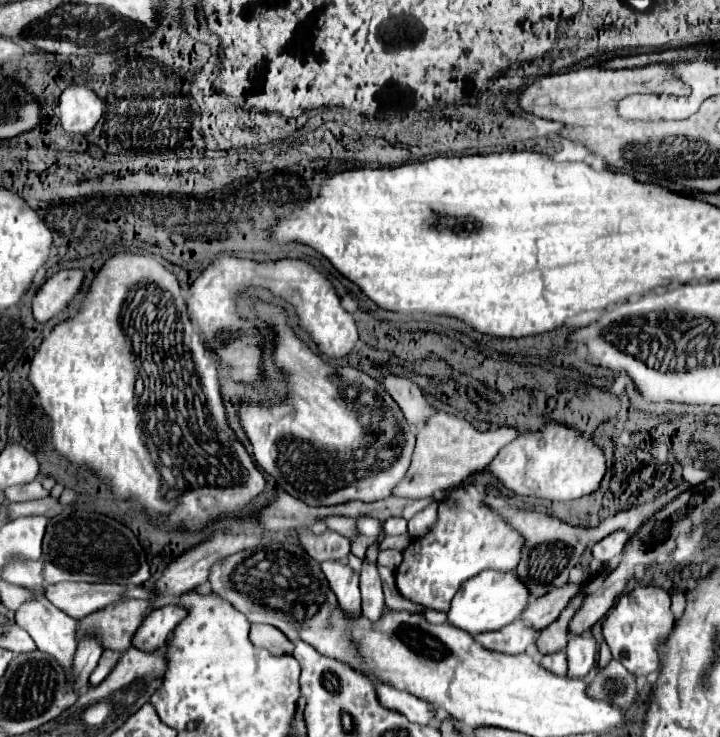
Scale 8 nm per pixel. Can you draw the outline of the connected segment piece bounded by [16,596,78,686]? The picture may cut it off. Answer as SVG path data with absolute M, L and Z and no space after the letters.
M44 596L26 602L22 608L18 608L16 612L16 624L20 628L24 628L32 640L36 642L36 648L40 652L50 654L58 664L62 664L64 672L66 672L66 680L70 686L74 686L74 672L72 672L72 662L74 662L74 652L78 646L78 620L66 616L66 612L62 612L60 608L56 608L54 604L50 604Z

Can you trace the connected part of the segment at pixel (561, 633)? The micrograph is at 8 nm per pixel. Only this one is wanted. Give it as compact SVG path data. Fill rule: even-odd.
M600 564L600 566L594 568L594 570L588 568L588 572L586 572L586 582L584 582L584 586L580 588L580 594L570 600L570 604L562 610L562 614L558 616L558 620L554 620L554 624L546 626L546 628L540 632L540 638L538 638L536 644L538 644L538 650L540 650L542 654L552 654L552 652L558 652L558 650L564 650L564 648L566 648L568 636L570 636L570 634L568 634L568 624L570 624L572 616L576 614L576 610L580 608L580 604L582 604L582 600L584 600L584 596L586 596L586 592L588 592L588 586L592 584L594 578L600 576L602 566L606 566L606 564Z

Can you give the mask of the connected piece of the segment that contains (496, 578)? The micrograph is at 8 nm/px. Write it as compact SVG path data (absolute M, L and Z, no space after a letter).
M482 572L472 580L466 580L466 584L462 584L456 596L452 598L448 610L448 624L466 630L468 634L490 632L514 622L520 616L520 612L526 608L526 604L528 604L526 586L518 580L514 572L506 572L506 574Z

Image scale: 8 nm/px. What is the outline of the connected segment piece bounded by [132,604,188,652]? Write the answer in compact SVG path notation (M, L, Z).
M166 604L162 608L152 610L144 618L144 624L138 628L138 632L134 634L132 646L146 652L162 648L170 632L174 632L174 628L184 620L184 616L188 616L188 612L178 604Z

